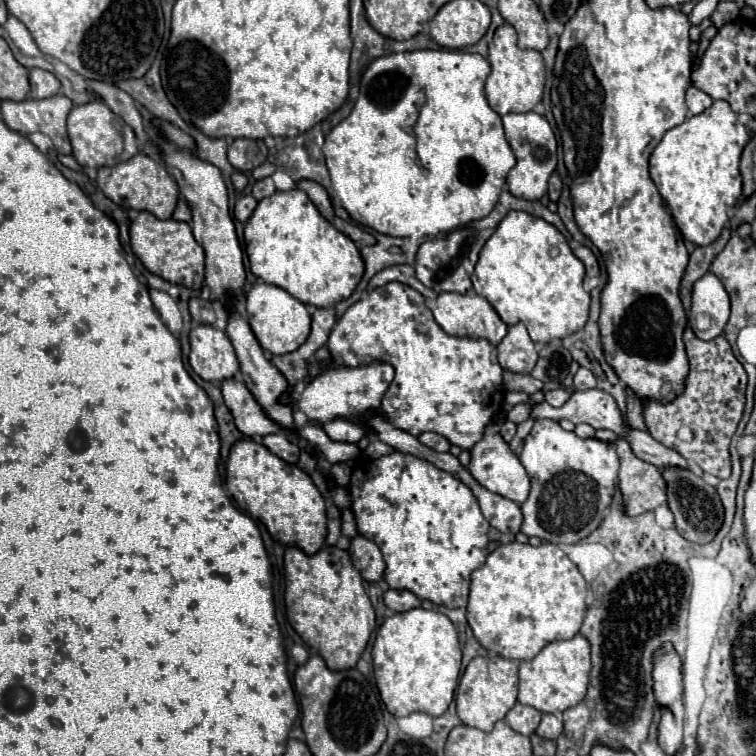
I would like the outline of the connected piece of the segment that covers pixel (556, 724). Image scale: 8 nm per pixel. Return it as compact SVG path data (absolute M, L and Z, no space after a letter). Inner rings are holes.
M542 714L542 722L536 728L536 734L546 740L556 740L562 734L562 722L554 714Z

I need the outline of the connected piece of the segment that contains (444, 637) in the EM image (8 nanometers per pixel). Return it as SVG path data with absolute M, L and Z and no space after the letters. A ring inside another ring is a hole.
M424 608L392 614L378 628L372 660L380 698L392 716L424 712L436 718L448 710L461 672L462 650L456 628L444 614Z

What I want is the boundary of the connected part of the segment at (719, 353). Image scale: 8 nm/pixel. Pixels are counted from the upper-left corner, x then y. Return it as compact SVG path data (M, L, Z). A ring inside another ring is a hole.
M686 328L684 344L690 360L690 374L684 392L668 404L644 402L644 420L654 440L676 450L686 460L696 462L704 472L728 478L732 472L728 448L730 438L744 414L748 376L724 336L704 342L696 338L690 328Z

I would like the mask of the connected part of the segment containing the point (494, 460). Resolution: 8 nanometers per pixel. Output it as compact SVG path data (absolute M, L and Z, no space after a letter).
M494 420L486 426L484 430L484 438L474 444L474 448L470 450L472 452L472 460L470 460L470 466L468 470L472 472L472 476L484 486L488 488L490 492L494 494L500 494L516 504L522 504L526 498L528 498L528 492L530 492L530 478L524 470L524 466L520 464L520 460L512 454L510 446L502 440L500 436L500 420Z

